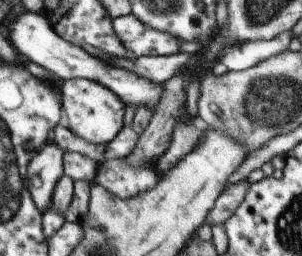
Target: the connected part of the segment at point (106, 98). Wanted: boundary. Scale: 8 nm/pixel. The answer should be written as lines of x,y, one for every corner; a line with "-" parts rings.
71,78
60,82
63,123
72,134
93,145
110,142
123,127
125,106
105,86
88,79

